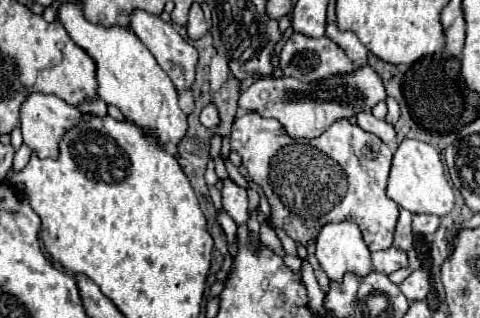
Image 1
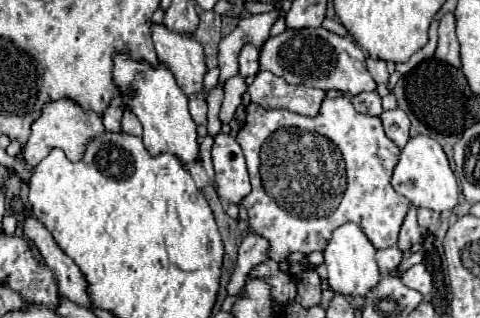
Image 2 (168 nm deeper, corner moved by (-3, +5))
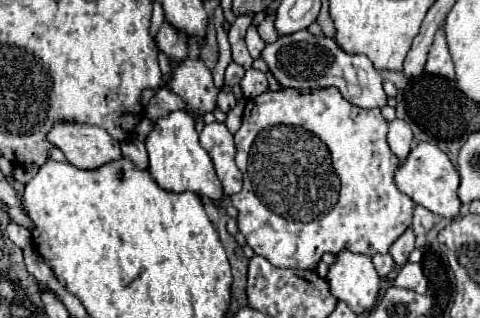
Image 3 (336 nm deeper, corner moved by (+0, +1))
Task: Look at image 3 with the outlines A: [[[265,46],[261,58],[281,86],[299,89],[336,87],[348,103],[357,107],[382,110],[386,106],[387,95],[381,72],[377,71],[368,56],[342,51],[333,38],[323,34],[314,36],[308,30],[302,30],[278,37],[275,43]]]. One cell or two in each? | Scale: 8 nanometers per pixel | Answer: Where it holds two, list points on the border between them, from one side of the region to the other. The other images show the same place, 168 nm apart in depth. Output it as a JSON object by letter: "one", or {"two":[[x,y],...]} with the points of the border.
{"A":"one"}

